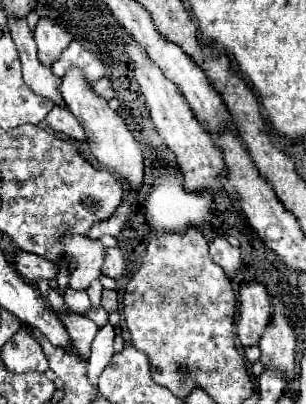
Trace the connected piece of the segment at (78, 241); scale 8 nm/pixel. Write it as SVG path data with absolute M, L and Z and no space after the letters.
M65 236L61 238L61 244L65 248L65 256L73 256L79 262L77 270L71 274L71 288L87 290L89 284L101 276L105 246L87 236Z

